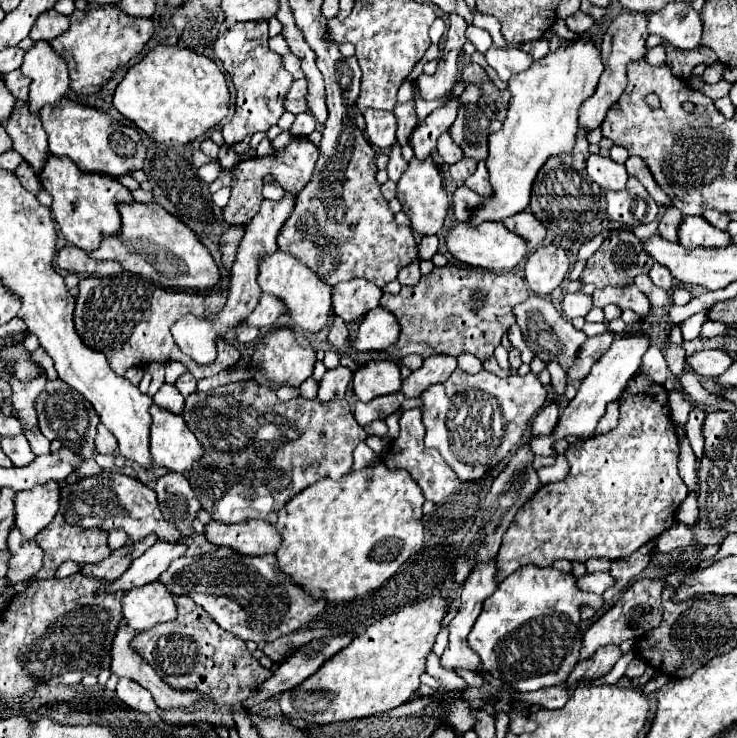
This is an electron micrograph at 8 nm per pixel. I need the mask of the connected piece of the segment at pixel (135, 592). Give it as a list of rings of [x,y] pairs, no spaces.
[[[159,581],[133,587],[123,597],[123,617],[135,633],[147,631],[157,623],[167,623],[177,617],[173,595]]]

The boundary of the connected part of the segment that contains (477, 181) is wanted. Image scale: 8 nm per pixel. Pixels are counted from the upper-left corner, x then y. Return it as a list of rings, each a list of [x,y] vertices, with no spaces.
[[[479,161],[477,171],[465,181],[465,185],[469,189],[473,189],[475,193],[479,193],[481,197],[487,197],[487,193],[491,193],[491,185],[489,185],[489,173],[485,167],[485,161]]]

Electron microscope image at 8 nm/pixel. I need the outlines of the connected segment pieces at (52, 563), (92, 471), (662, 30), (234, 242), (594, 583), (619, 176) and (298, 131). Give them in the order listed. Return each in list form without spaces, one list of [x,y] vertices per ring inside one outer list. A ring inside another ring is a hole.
[[[55,517],[37,537],[37,545],[43,549],[43,567],[35,575],[37,579],[51,579],[57,571],[57,567],[65,561],[77,561],[77,563],[99,563],[105,557],[111,555],[107,547],[107,533],[103,529],[75,529],[75,525],[65,525],[63,517]]]
[[[94,459],[84,461],[78,469],[75,470],[75,473],[82,477],[89,477],[93,475],[98,475],[104,470],[95,462]]]
[[[667,5],[663,13],[649,17],[647,31],[651,35],[661,35],[675,47],[695,49],[701,43],[703,21],[691,5]]]
[[[234,226],[221,237],[221,253],[223,253],[223,261],[227,267],[231,267],[231,263],[235,261],[235,253],[237,253],[237,247],[239,247],[239,241],[245,233],[245,228],[242,226]]]
[[[585,573],[583,577],[579,577],[579,587],[583,591],[591,591],[595,595],[603,595],[605,589],[613,587],[615,579],[611,573]]]
[[[589,155],[587,173],[601,189],[623,189],[627,183],[627,169],[621,163],[615,163],[611,157]]]
[[[301,113],[296,116],[290,132],[293,136],[308,136],[316,130],[316,121],[314,117],[308,113]]]

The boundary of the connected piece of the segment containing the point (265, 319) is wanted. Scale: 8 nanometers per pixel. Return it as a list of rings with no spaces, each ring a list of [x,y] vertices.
[[[263,293],[259,305],[255,307],[255,311],[253,311],[243,323],[249,325],[249,327],[257,327],[257,329],[269,327],[269,325],[273,325],[273,323],[277,321],[277,317],[279,317],[281,313],[285,313],[283,303],[281,303],[281,301],[275,301],[275,297],[267,297],[267,295]]]

